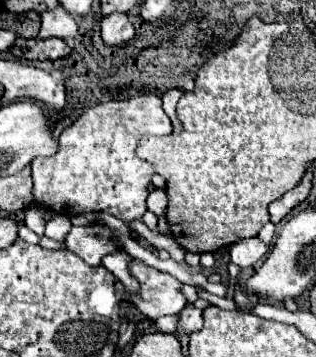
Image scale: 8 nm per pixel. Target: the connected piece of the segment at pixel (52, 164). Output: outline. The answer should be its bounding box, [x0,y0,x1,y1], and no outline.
[33,93,173,223]

